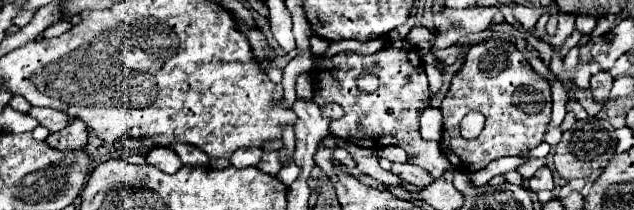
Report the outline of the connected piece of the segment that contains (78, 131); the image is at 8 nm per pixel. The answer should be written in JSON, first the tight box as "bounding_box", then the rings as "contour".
{"bounding_box":[46,118,88,150],"contour":[[[76,118],[64,130],[50,134],[46,144],[56,150],[86,150],[86,144],[88,144],[86,124]]]}

